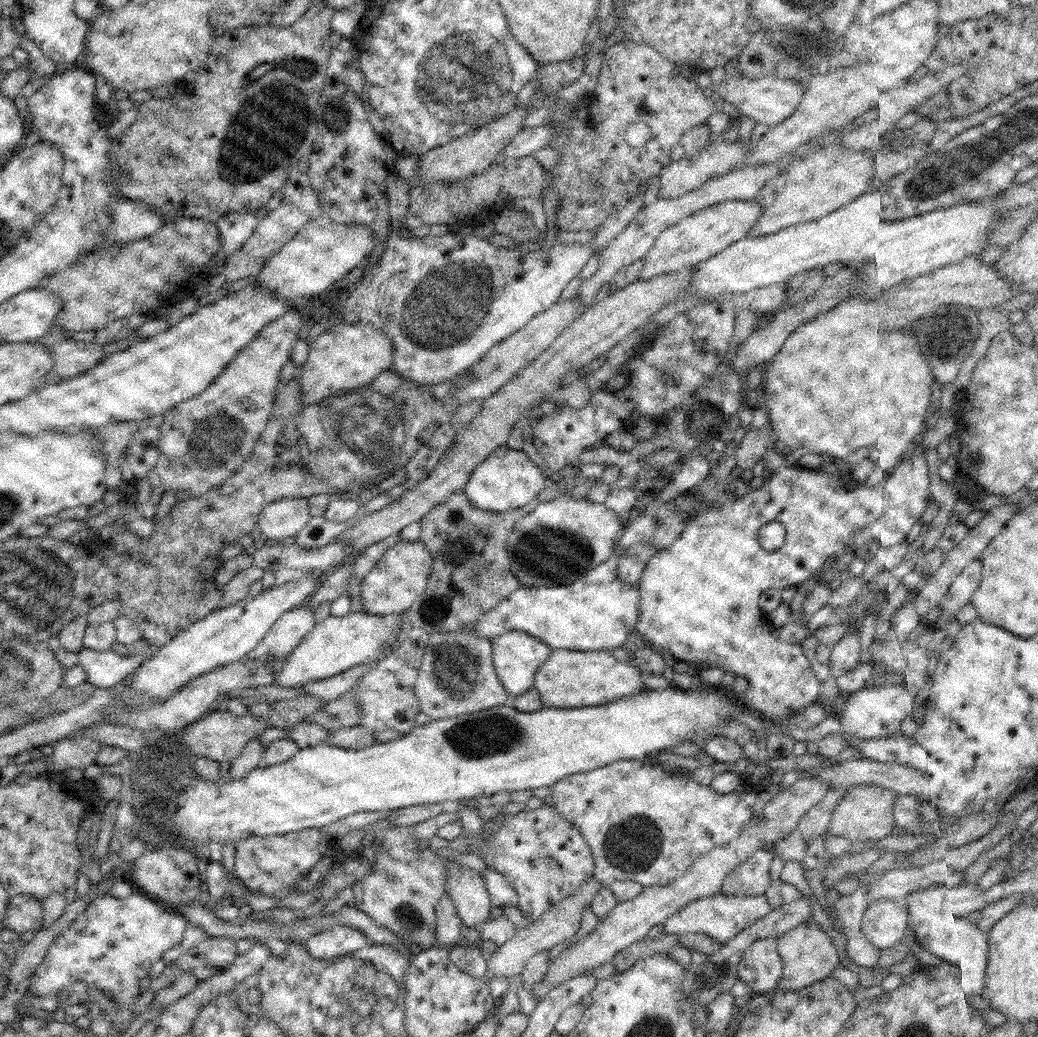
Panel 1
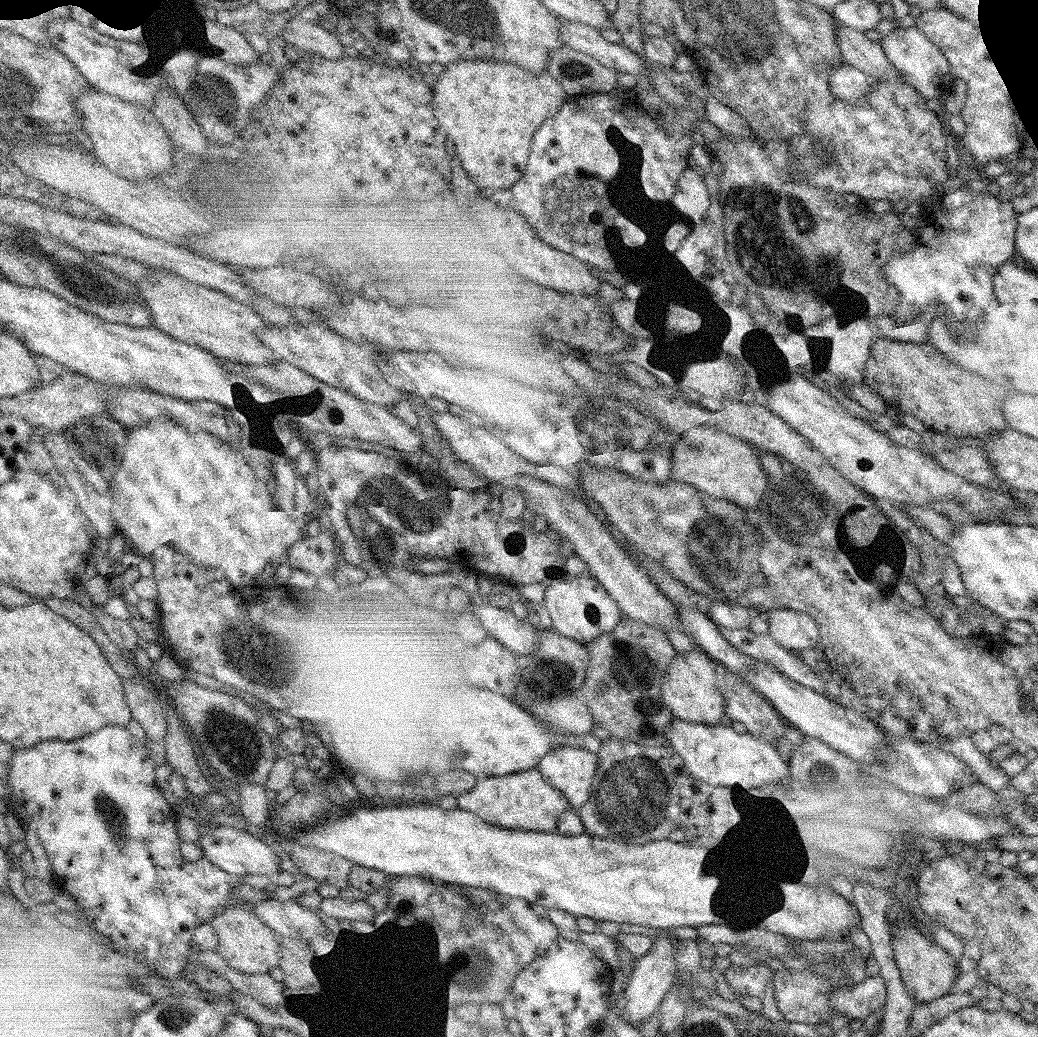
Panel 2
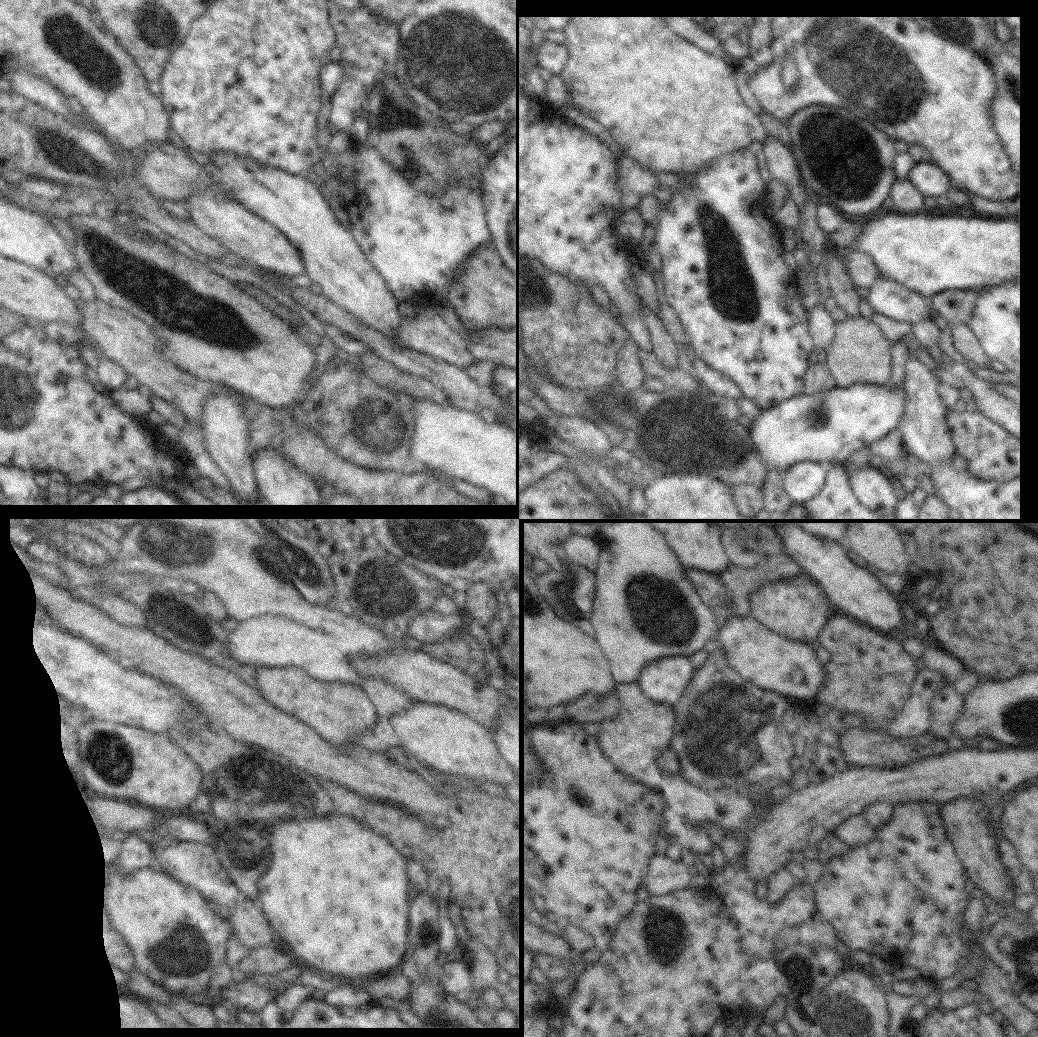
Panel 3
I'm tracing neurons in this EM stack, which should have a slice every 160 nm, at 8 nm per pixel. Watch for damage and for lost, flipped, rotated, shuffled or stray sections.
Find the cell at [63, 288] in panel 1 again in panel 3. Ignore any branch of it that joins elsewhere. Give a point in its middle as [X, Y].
[486, 295]

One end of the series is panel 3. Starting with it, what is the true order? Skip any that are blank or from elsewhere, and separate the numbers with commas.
3, 2, 1

